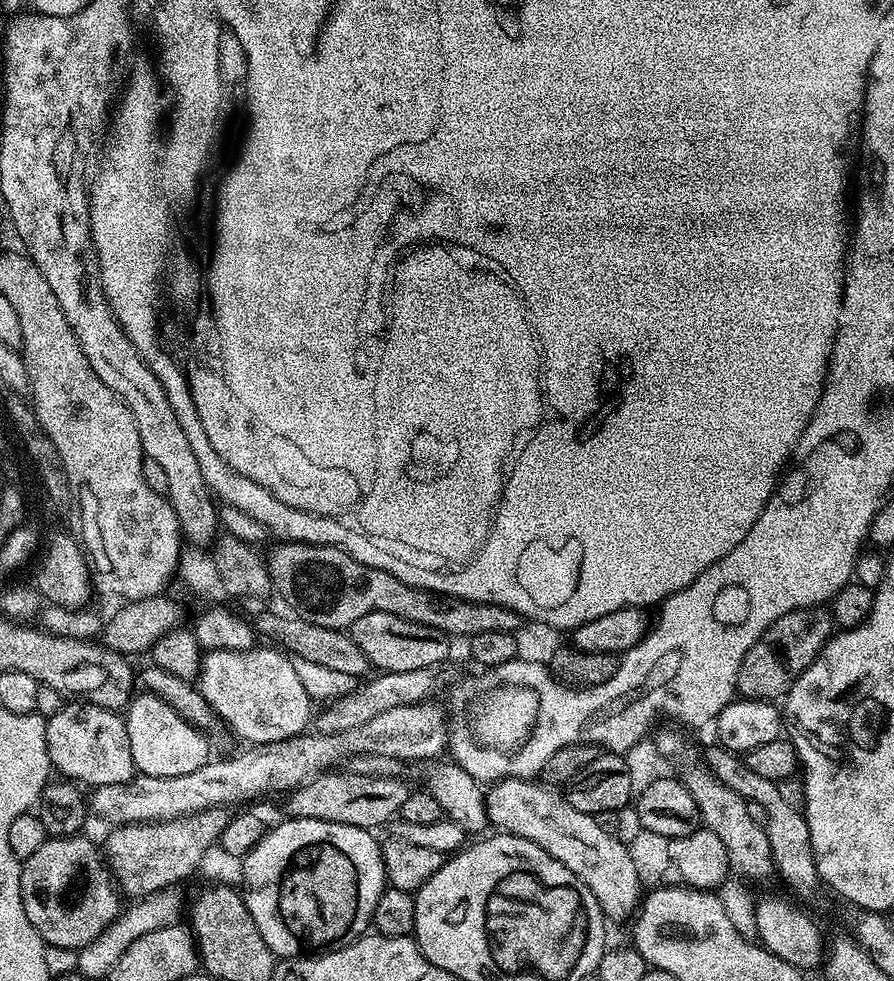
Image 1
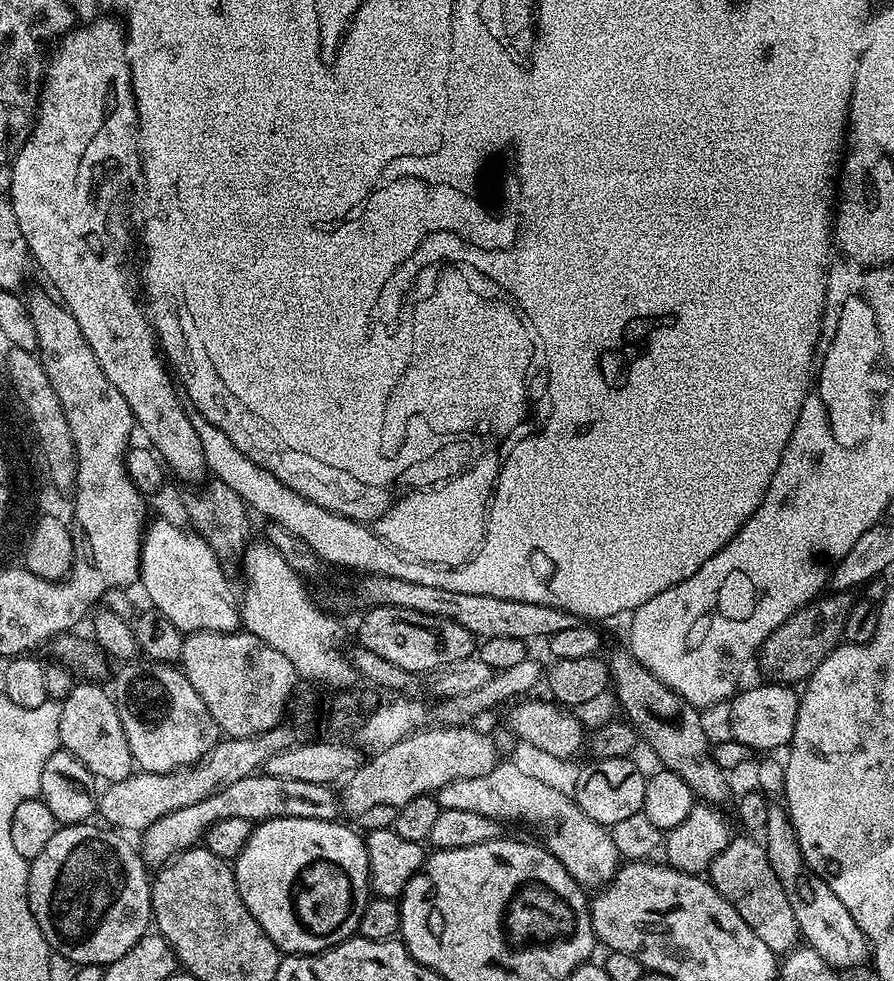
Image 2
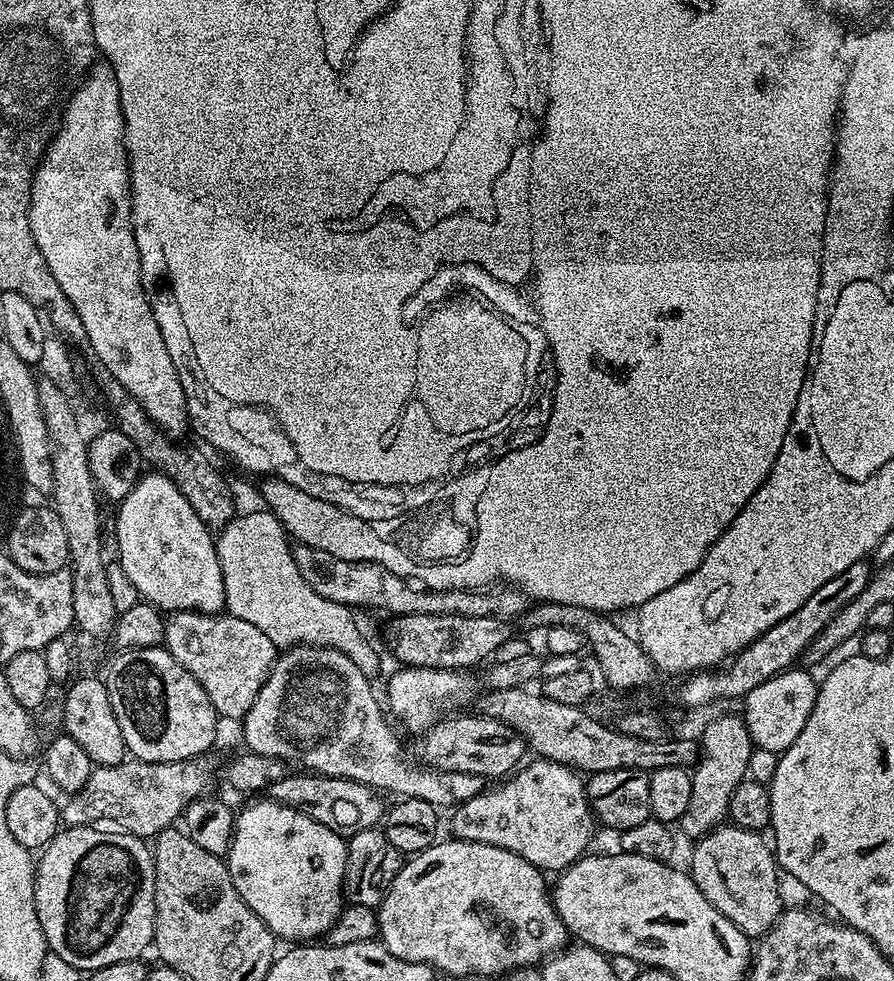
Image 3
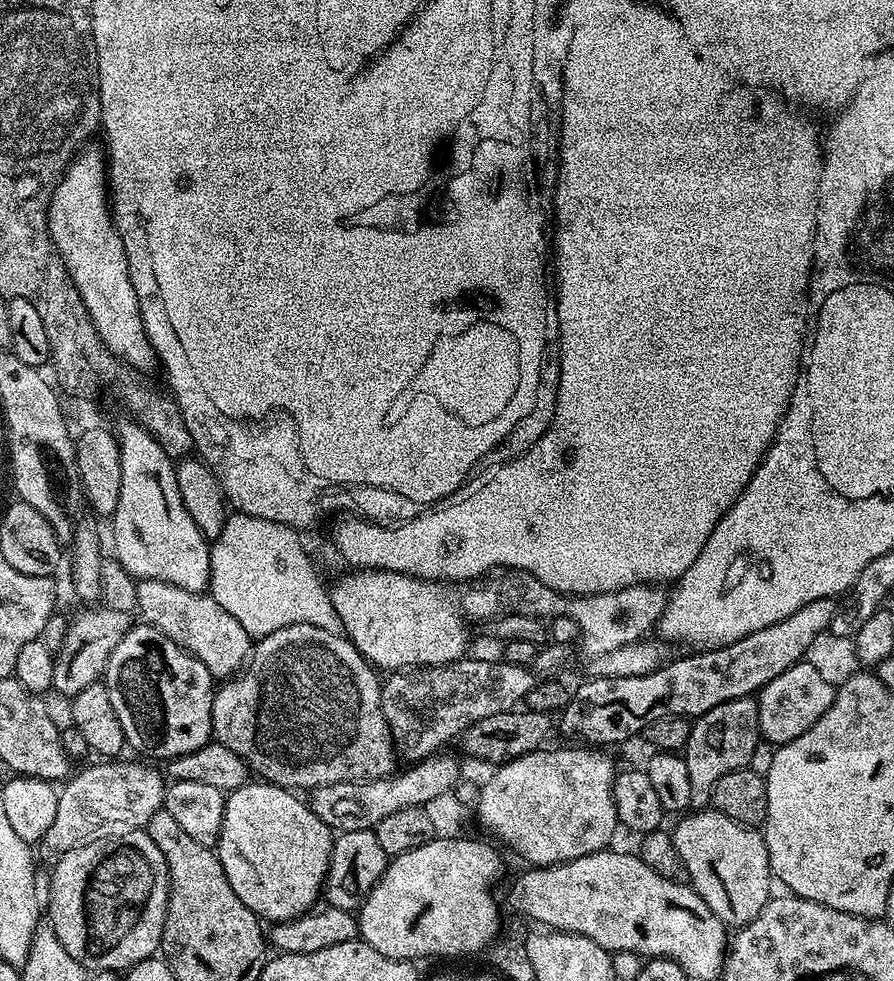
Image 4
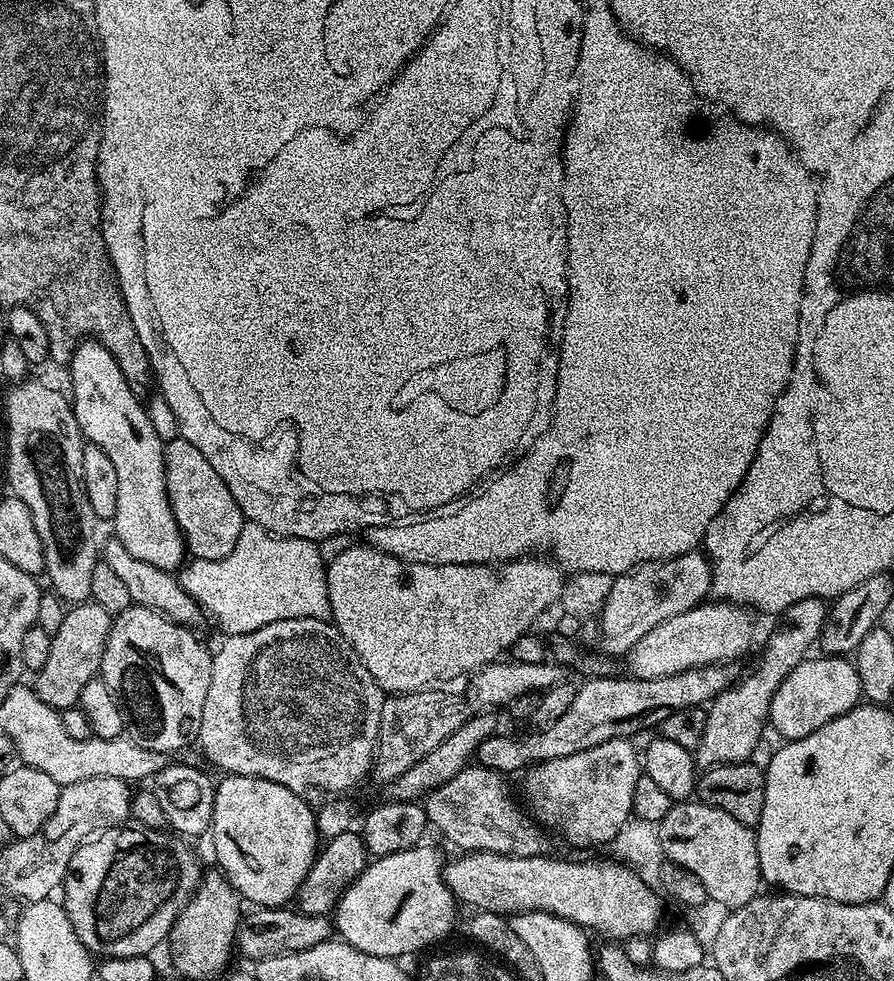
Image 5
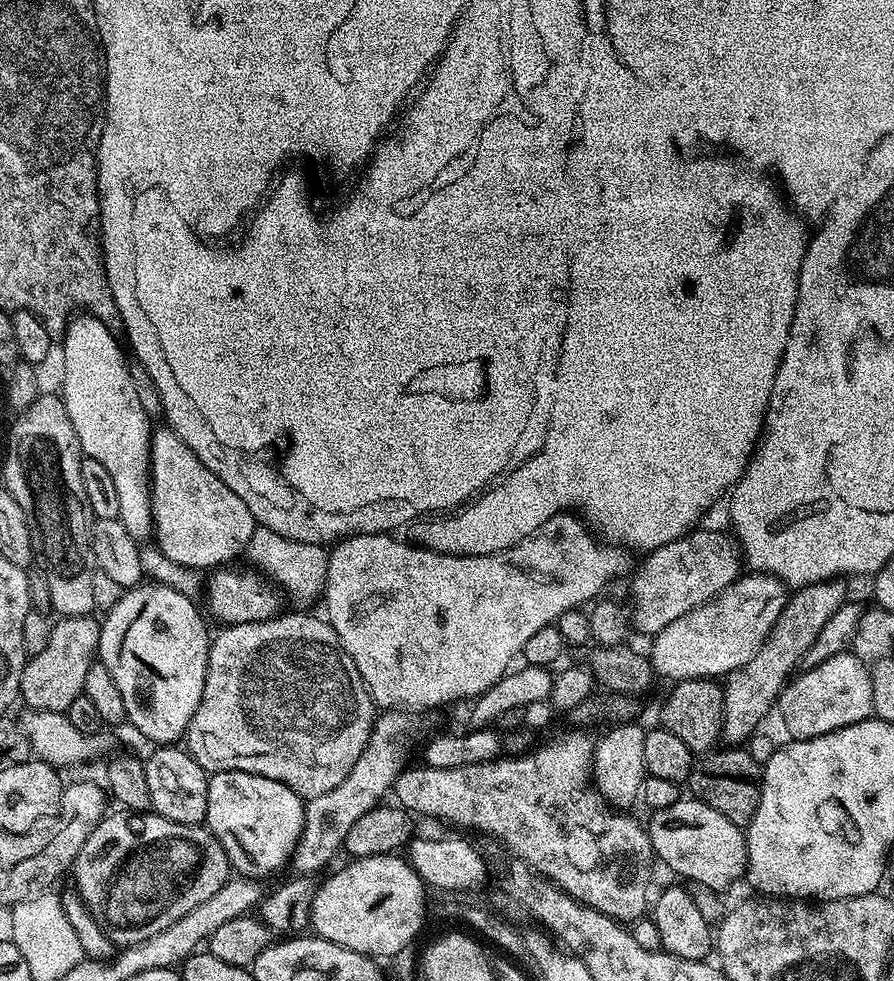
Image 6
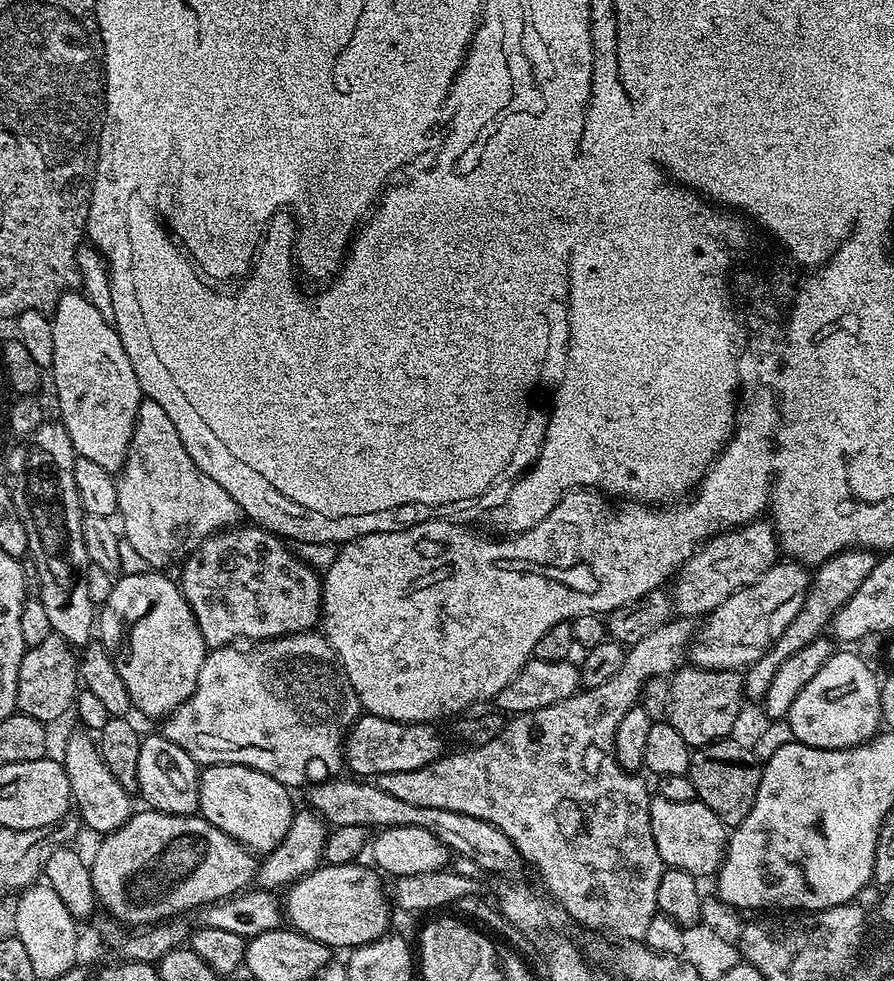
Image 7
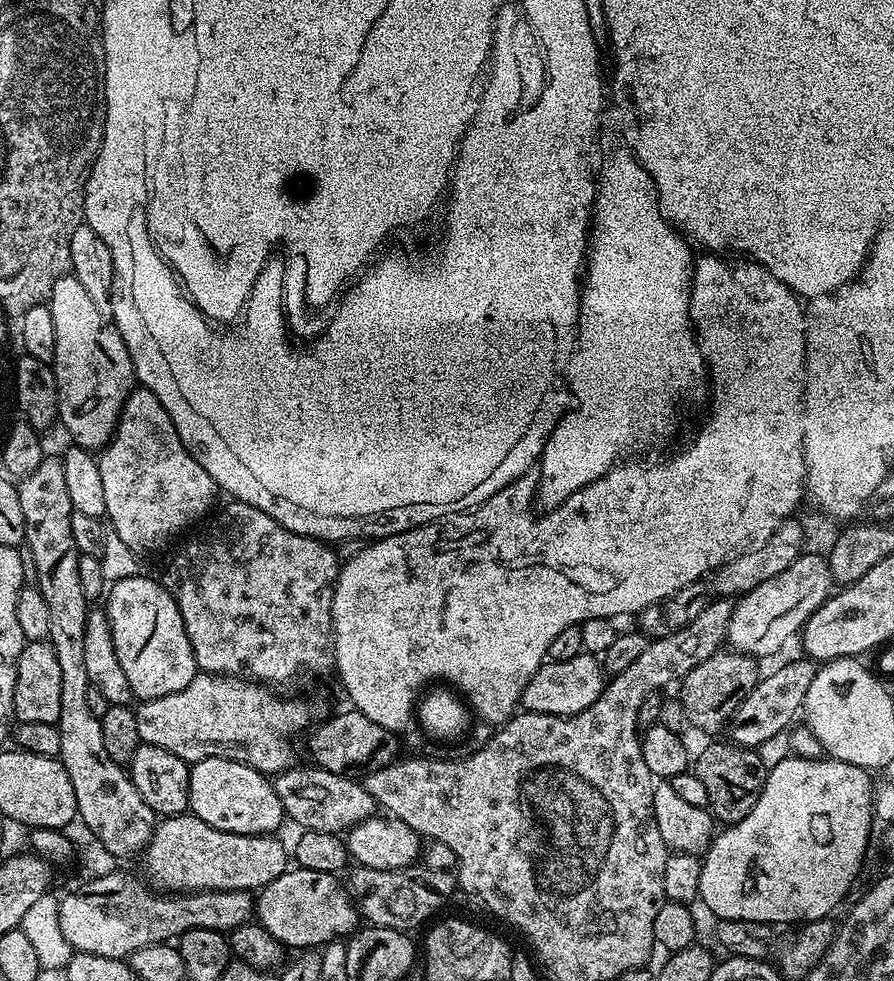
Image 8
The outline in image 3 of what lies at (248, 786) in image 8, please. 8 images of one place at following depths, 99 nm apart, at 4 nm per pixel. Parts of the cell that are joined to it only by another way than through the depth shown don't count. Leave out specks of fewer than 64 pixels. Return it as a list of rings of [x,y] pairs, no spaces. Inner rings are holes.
[[[256,798],[253,804],[236,812],[236,829],[226,857],[228,873],[246,906],[262,918],[262,922],[281,941],[312,942],[315,936],[323,937],[346,907],[346,854],[348,846],[339,832],[306,818],[298,810],[288,808],[274,799]]]

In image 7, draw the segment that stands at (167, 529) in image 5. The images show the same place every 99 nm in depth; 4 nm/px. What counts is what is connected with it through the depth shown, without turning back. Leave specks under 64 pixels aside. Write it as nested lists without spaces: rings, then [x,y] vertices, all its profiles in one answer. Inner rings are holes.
[[[77,291],[60,296],[52,312],[54,362],[50,375],[56,379],[59,423],[64,425],[77,456],[98,462],[102,470],[116,474],[124,466],[136,415],[140,413],[140,383],[130,366],[113,323],[99,308]]]

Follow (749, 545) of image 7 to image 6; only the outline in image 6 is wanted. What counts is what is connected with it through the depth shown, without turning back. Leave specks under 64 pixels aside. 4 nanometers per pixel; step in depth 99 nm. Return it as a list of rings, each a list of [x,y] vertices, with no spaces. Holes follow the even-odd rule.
[[[702,529],[656,548],[643,559],[630,586],[630,622],[635,631],[646,636],[656,635],[682,614],[716,599],[739,579],[742,572],[739,541],[714,530]]]

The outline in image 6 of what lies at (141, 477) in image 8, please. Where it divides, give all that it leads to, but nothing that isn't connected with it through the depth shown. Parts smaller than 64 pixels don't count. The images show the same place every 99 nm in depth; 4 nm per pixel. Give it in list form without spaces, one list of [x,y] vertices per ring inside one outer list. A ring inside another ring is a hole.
[[[167,426],[153,431],[148,463],[154,544],[163,556],[183,568],[214,570],[235,561],[232,559],[247,549],[258,527],[254,514],[250,514],[246,502],[178,438],[176,431]]]

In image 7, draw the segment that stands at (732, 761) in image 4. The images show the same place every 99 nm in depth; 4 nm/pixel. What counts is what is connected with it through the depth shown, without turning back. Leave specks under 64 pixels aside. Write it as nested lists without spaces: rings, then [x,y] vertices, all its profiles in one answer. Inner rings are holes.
[[[847,548],[845,552],[839,552],[826,562],[819,564],[811,573],[806,602],[802,602],[802,610],[798,610],[798,614],[794,616],[794,622],[790,622],[790,626],[782,630],[782,634],[768,647],[764,656],[748,665],[743,673],[744,695],[749,701],[750,699],[759,701],[766,694],[782,662],[785,662],[792,654],[797,654],[798,650],[802,650],[815,639],[825,635],[826,629],[838,614],[838,610],[846,606],[846,602],[854,598],[858,586],[866,582],[870,570],[874,570],[877,559],[875,551],[866,548]]]

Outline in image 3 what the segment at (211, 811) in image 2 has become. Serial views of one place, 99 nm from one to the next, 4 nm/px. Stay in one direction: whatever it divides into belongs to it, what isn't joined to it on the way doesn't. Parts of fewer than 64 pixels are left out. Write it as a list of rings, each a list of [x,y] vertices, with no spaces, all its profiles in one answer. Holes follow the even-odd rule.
[[[307,770],[293,773],[293,776],[292,773],[286,774],[272,784],[271,799],[306,814],[306,818],[314,818],[314,822],[322,822],[322,826],[330,830],[341,834],[361,832],[377,827],[386,815],[385,797],[369,784],[359,784],[337,776],[318,776]]]

